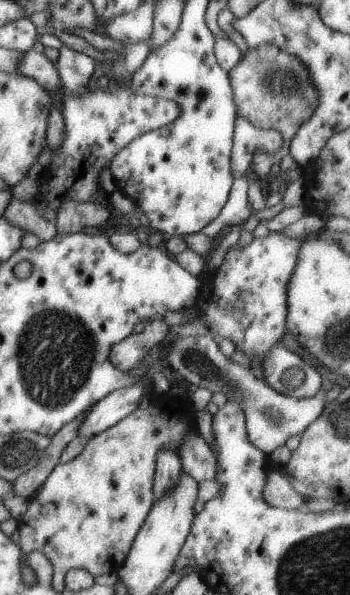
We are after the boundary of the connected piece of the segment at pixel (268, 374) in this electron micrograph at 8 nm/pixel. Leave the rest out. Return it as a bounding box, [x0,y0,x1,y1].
[262,343,322,400]

